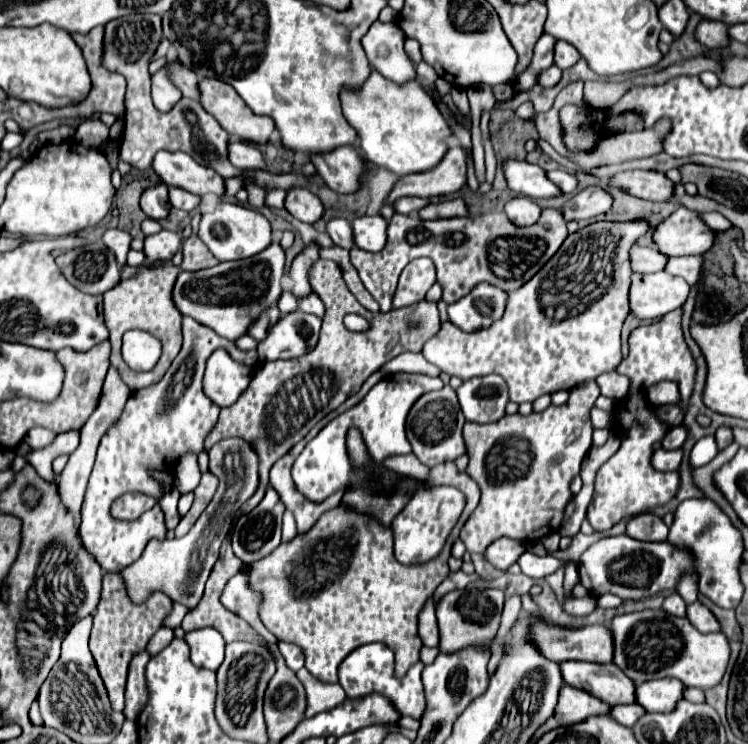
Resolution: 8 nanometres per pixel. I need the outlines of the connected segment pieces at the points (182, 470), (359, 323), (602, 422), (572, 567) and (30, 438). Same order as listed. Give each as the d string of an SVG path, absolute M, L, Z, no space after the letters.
M186 454L182 460L178 460L178 466L174 470L176 488L180 494L194 492L200 482L200 470L198 470L198 454Z
M346 314L344 324L346 324L346 328L348 328L350 332L364 332L366 328L370 328L368 322L366 322L362 316L358 316L358 314Z
M592 408L590 416L592 416L594 428L610 428L610 414L608 412L604 412L600 408Z
M570 562L564 568L564 592L566 592L566 596L570 596L570 590L574 584L578 584L578 568L574 562Z
M32 428L28 432L28 436L24 438L24 442L28 442L34 450L42 448L42 446L48 446L50 440L54 440L54 434L50 430L44 430L44 428Z

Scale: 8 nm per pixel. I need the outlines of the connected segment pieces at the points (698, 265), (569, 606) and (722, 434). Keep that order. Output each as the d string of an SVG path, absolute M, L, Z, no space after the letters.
M682 256L682 258L668 258L666 268L668 274L680 276L688 280L690 286L694 286L700 280L700 270L702 270L702 256Z
M584 596L584 598L566 598L564 600L564 610L568 614L574 614L574 616L586 616L590 614L592 610L596 608L596 600L594 596Z
M720 426L716 428L716 442L718 442L718 448L726 448L730 442L732 442L732 430L728 426Z

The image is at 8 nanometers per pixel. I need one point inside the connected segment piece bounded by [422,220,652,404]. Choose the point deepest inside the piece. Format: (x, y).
(563, 327)

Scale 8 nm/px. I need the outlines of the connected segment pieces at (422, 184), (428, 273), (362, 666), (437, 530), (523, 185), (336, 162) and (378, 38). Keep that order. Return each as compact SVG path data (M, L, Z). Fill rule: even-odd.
M460 146L446 152L442 164L438 168L430 168L430 172L416 172L410 176L402 176L394 190L390 192L388 204L394 204L402 196L440 196L458 192L466 184L466 154Z
M426 257L414 259L400 274L392 308L404 308L420 302L434 282L436 282L436 270L433 262Z
M366 644L366 646L356 648L354 652L350 652L344 658L338 674L340 674L340 684L342 684L348 698L360 698L360 696L366 696L372 692L382 692L384 696L388 696L396 704L396 710L402 716L420 718L422 712L426 710L424 686L420 680L422 668L424 668L424 664L418 662L418 664L414 664L414 676L396 678L394 676L394 652L386 644Z
M420 486L416 490L416 494L412 496L412 500L406 504L406 508L394 518L392 522L392 528L394 528L394 552L396 552L396 558L402 562L402 564L420 564L420 562L428 562L432 558L436 558L440 554L440 550L444 548L444 542L450 534L450 530L454 528L460 512L464 508L464 494L452 486L434 486L434 488L424 488Z
M504 160L502 170L508 188L518 194L526 194L530 198L550 198L562 194L536 164L526 160Z
M338 146L330 152L310 154L312 164L318 168L322 180L340 194L356 192L364 172L364 160L354 146Z
M378 20L362 38L362 46L370 60L370 66L394 82L416 78L416 68L404 52L404 38L406 36L396 22L382 24Z

